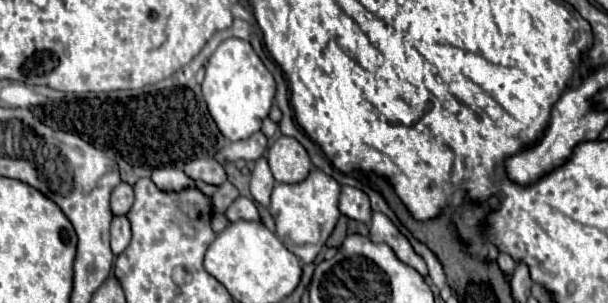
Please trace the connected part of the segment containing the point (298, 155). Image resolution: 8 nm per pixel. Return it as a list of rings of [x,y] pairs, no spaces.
[[[282,135],[268,149],[268,165],[278,183],[304,181],[312,169],[306,149],[294,139]]]

